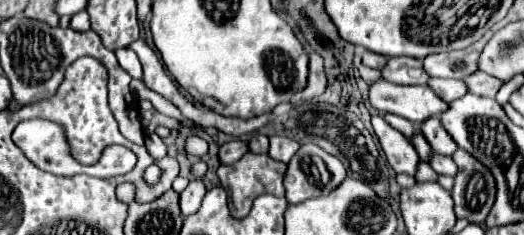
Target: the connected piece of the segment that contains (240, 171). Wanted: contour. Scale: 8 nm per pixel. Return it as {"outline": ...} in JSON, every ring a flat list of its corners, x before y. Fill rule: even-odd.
{"outline":[[247,152,241,160,237,160,237,162,231,164,231,166,219,166,219,168,217,168,219,182,221,182,221,186,229,192,231,204,233,204,233,208,235,208,235,212,231,212,231,216,233,216,233,218,245,218,245,216,249,214,251,202,253,202,259,194,269,192,269,194,273,194,273,196,285,196,285,190,283,190,285,170,287,170,287,164,275,162,275,160,269,158,267,154,253,154,253,152]]}

